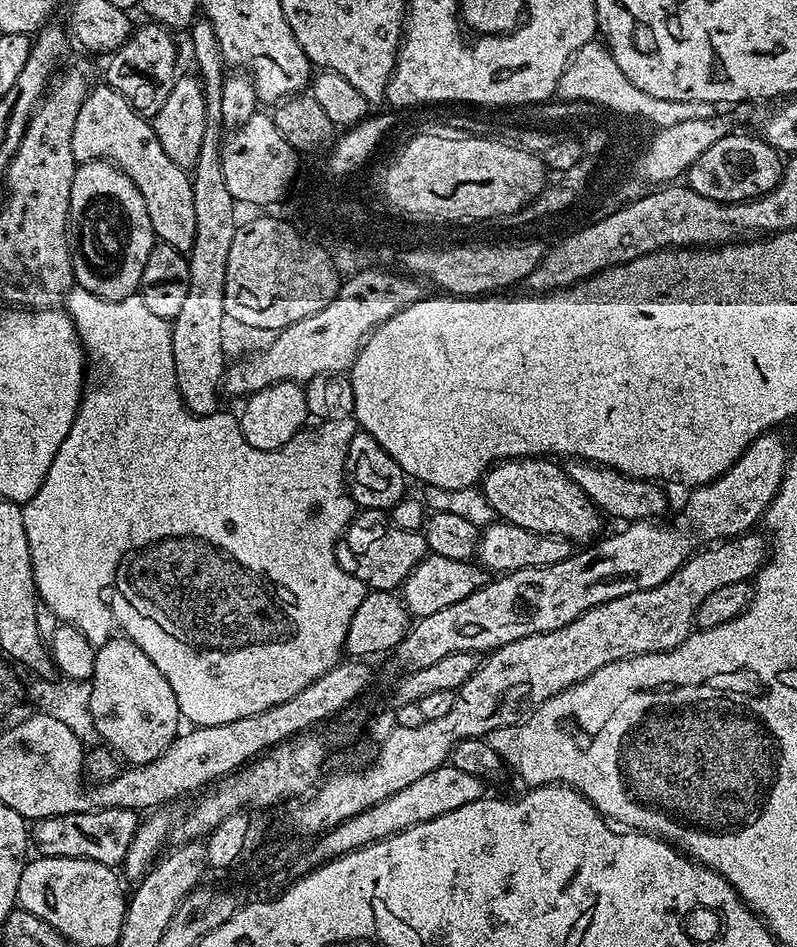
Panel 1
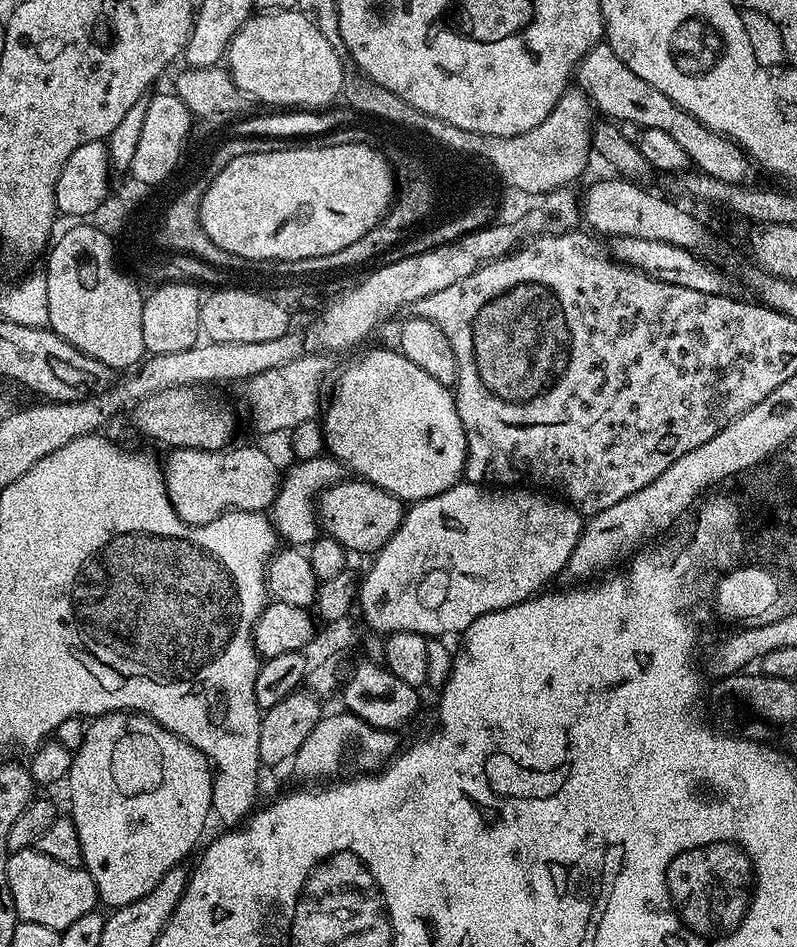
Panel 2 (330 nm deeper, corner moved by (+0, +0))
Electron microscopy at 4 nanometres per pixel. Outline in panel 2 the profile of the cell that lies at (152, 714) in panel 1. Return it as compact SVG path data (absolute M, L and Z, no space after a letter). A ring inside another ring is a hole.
M131 710L107 712L88 724L82 746L72 754L66 785L72 799L70 815L76 823L78 842L82 842L82 866L94 878L99 903L105 904L105 909L138 902L162 882L171 868L185 863L192 847L201 843L200 835L212 816L213 775L212 765L200 751L150 716Z

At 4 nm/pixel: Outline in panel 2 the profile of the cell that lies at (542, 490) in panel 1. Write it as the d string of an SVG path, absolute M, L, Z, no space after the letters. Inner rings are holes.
M372 348L365 356L360 356L344 373L335 377L336 385L332 388L332 401L327 401L326 407L322 412L322 429L323 443L326 445L327 451L339 460L345 469L352 468L357 477L361 480L368 480L374 486L378 486L382 490L386 490L390 494L394 494L400 500L405 502L415 502L417 500L425 500L434 494L442 494L446 490L450 490L455 484L461 483L464 475L464 463L468 457L468 447L466 446L466 434L462 430L462 418L458 418L458 410L456 409L456 398L453 389L447 384L430 378L430 374L426 374L426 370L421 370L419 366L414 366L414 362L410 362L410 358L403 356L399 350L392 352L388 348Z

